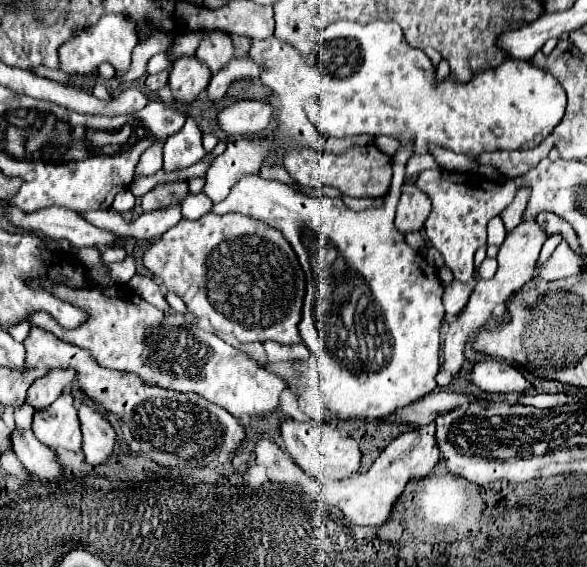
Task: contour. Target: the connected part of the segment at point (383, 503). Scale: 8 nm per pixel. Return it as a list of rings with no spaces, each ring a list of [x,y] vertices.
[[[432,422],[394,438],[382,450],[382,454],[376,458],[376,462],[366,474],[354,474],[354,478],[340,482],[326,482],[322,486],[322,498],[328,506],[340,510],[350,524],[378,528],[390,518],[392,508],[402,496],[406,484],[410,480],[426,478],[434,470],[438,460],[440,460],[440,452],[434,442],[434,422]]]

